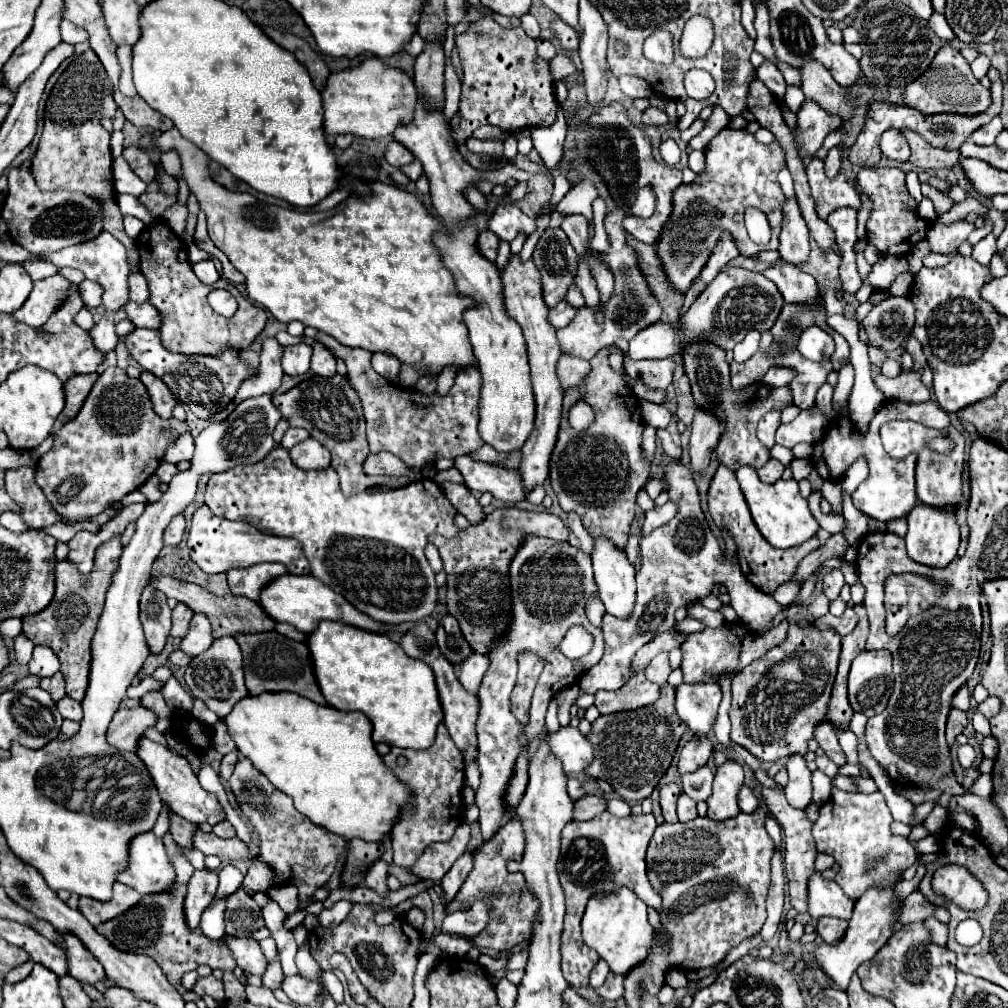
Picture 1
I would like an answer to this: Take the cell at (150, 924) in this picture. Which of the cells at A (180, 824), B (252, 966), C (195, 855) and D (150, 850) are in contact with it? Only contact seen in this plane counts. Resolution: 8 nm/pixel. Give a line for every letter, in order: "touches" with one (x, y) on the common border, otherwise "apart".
A: touches (174, 839)
B: touches (231, 953)
C: touches (187, 858)
D: touches (172, 868)

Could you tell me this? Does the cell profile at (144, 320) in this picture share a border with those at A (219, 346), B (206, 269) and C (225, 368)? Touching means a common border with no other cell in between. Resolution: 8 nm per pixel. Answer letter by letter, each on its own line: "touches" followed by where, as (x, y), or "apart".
A: touches (157, 311)
B: apart
C: touches (146, 328)

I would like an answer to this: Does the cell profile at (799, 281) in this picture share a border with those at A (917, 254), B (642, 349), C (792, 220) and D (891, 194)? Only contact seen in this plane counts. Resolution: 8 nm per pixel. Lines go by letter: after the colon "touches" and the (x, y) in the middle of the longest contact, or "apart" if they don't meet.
A: apart
B: touches (775, 285)
C: touches (789, 262)
D: apart

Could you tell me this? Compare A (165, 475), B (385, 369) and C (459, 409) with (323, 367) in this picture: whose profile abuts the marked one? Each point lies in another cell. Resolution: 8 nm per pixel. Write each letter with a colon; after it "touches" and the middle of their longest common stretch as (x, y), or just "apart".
A: apart
B: apart
C: touches (326, 347)

